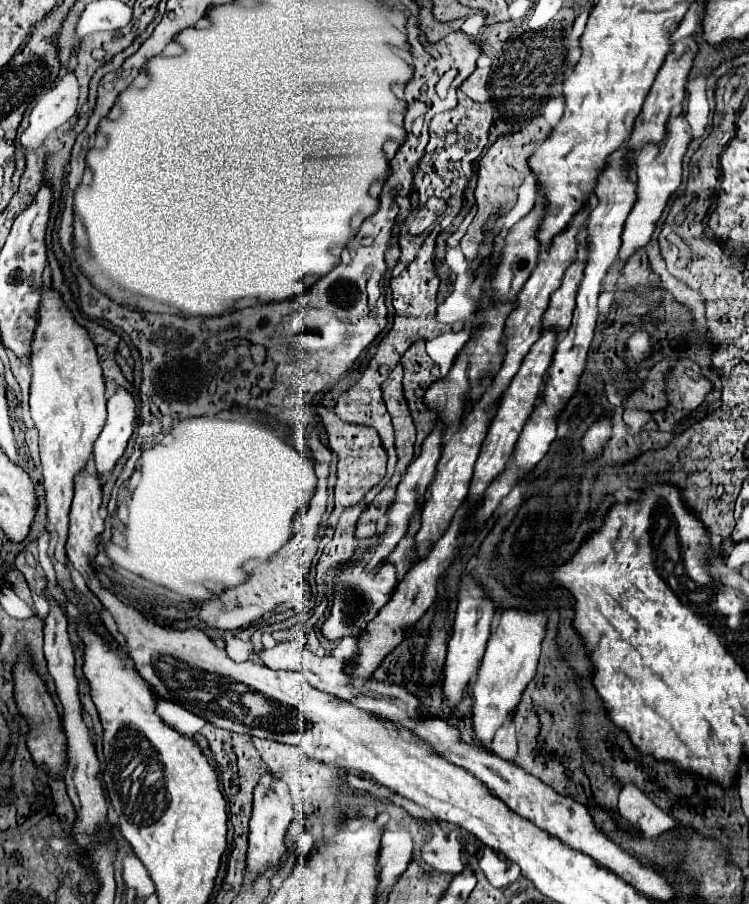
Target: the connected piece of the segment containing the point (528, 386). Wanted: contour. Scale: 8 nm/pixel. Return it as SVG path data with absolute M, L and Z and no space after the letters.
M544 331L540 335L540 339L532 345L530 353L526 355L526 359L524 359L520 371L516 373L516 377L512 379L512 383L504 391L498 413L492 421L492 427L488 429L488 435L482 443L480 457L478 457L476 467L474 467L474 477L472 477L472 483L470 483L470 501L472 503L478 501L478 495L482 495L482 491L490 485L490 481L502 473L506 461L510 459L510 455L514 451L514 445L518 441L518 435L520 435L520 431L522 431L522 427L524 427L534 403L536 403L536 397L540 393L540 385L542 385L542 381L546 377L546 371L550 367L556 343L558 343L558 333L556 331Z

